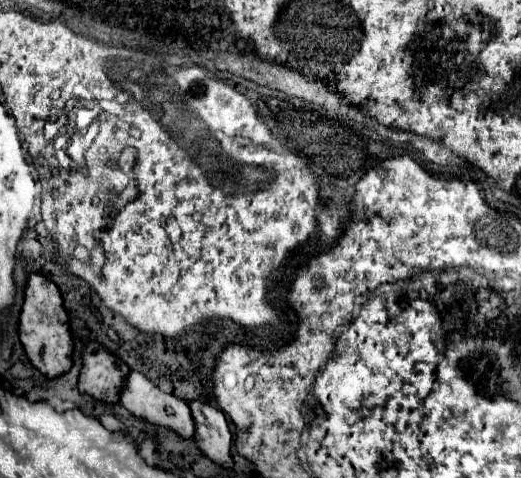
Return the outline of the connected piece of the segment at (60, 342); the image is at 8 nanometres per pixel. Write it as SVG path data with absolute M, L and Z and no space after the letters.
M34 273L30 275L26 297L20 315L20 341L26 349L26 355L34 367L38 367L48 379L64 375L72 367L72 351L74 337L70 331L70 319L62 305L62 297L58 287L46 277Z

